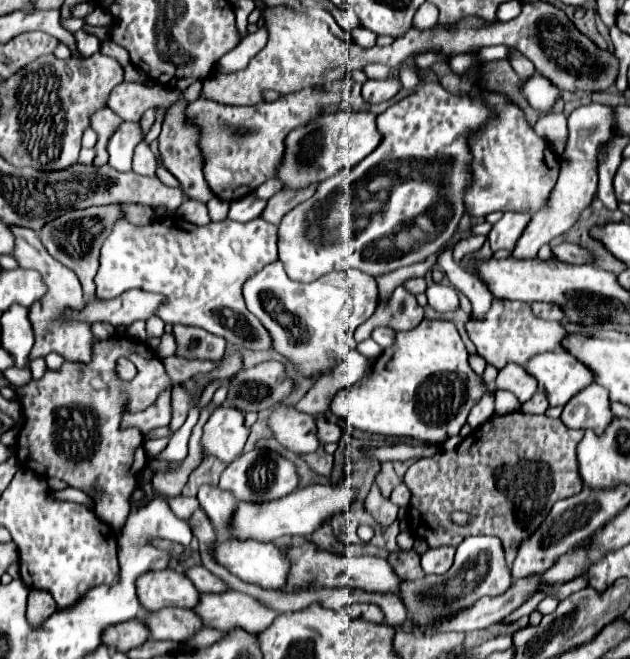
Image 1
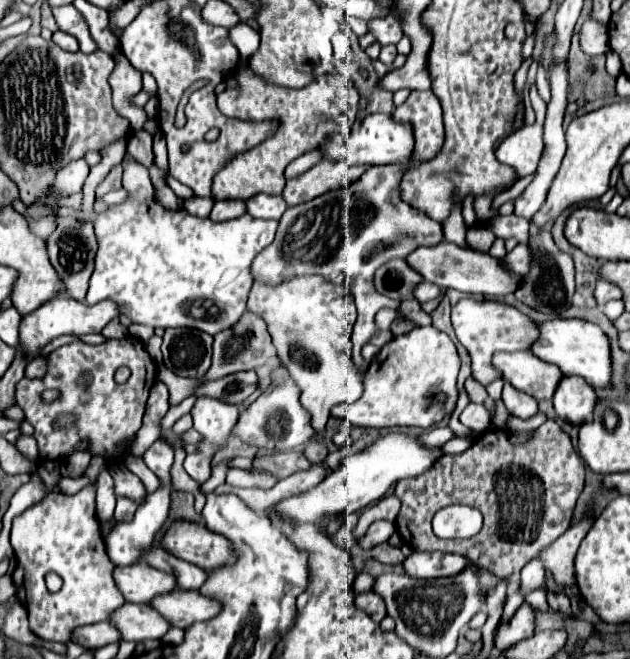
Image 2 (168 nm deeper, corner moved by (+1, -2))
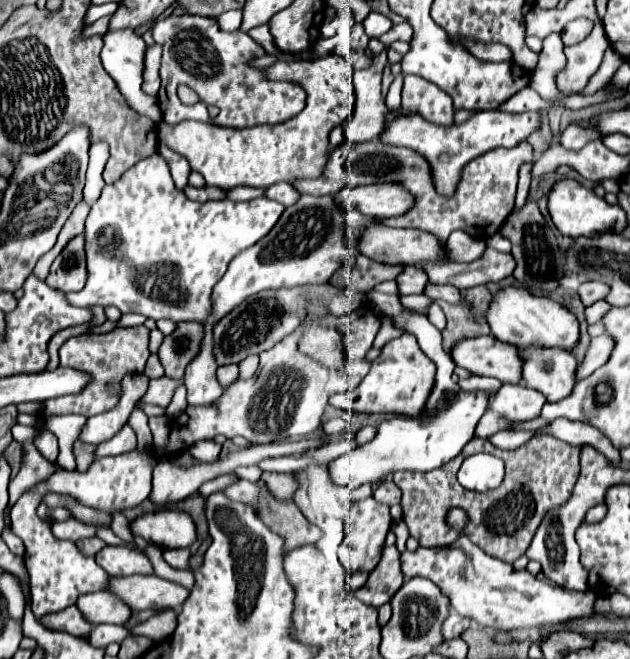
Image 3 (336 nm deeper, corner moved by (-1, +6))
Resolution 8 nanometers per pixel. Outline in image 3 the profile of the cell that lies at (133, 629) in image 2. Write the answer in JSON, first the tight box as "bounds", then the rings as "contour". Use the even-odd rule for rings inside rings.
{"bounds":[77,591,133,625],"contour":[[[109,591],[87,593],[87,597],[79,599],[77,607],[81,609],[81,613],[85,613],[85,617],[93,625],[101,625],[101,623],[127,625],[129,617],[133,615],[131,607],[115,593],[109,593]]]}

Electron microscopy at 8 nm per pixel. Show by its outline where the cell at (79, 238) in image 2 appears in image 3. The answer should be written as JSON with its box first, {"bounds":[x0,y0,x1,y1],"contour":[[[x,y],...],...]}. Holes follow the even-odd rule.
{"bounds":[47,235,87,293],"contour":[[[85,235],[73,237],[61,255],[51,265],[47,285],[63,293],[81,291],[87,281],[87,255],[85,255]]]}

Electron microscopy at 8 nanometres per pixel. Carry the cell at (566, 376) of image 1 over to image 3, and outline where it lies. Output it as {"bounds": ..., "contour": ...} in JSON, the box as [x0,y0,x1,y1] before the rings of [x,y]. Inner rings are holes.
{"bounds":[451,335,523,385],"contour":[[[491,335],[459,341],[451,355],[459,367],[475,375],[497,377],[503,383],[515,385],[523,381],[523,357],[519,357],[519,349],[511,343],[491,339]]]}

